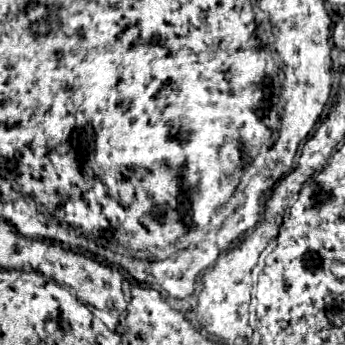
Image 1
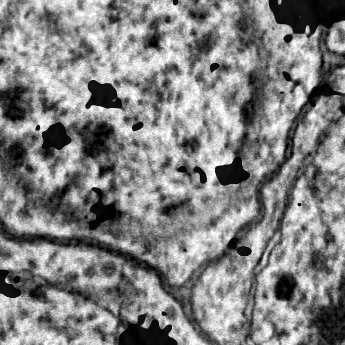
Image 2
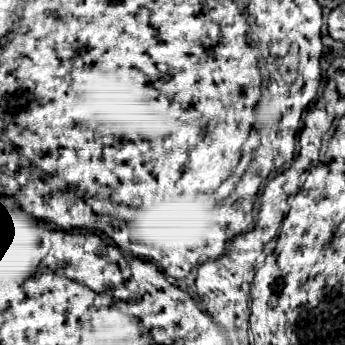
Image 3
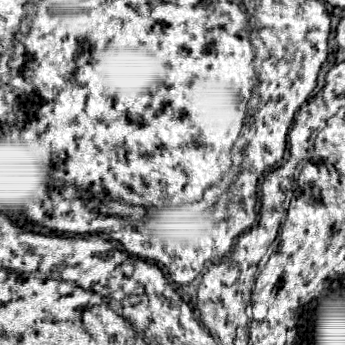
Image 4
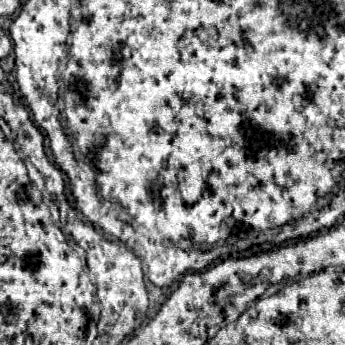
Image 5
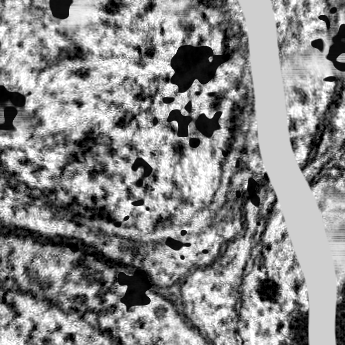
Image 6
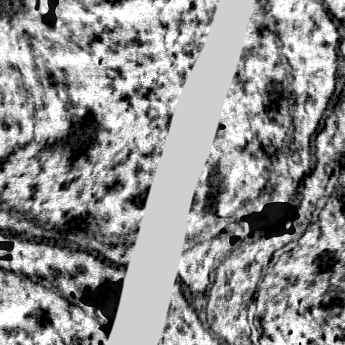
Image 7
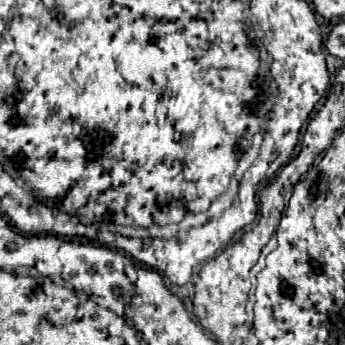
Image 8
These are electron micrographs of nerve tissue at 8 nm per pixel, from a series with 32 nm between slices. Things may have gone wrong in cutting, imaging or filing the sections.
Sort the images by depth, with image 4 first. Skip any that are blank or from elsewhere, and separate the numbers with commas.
4, 3, 6, 2, 8, 1, 7, 5

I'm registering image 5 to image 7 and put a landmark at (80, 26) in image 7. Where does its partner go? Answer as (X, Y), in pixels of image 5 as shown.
(242, 31)

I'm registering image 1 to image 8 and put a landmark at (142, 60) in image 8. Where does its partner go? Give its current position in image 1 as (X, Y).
(145, 58)

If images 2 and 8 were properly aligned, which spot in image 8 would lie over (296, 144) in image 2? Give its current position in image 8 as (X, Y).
(307, 141)

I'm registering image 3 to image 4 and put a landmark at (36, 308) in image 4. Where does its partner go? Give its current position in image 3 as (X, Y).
(46, 308)

